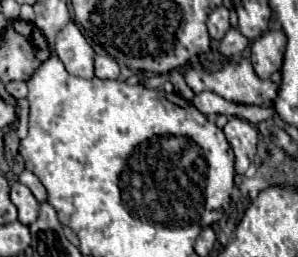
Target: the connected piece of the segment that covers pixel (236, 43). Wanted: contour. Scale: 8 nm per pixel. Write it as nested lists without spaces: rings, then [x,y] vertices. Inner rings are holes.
[[[230,29],[220,41],[220,53],[224,53],[226,57],[240,57],[246,47],[248,39],[238,29]]]

